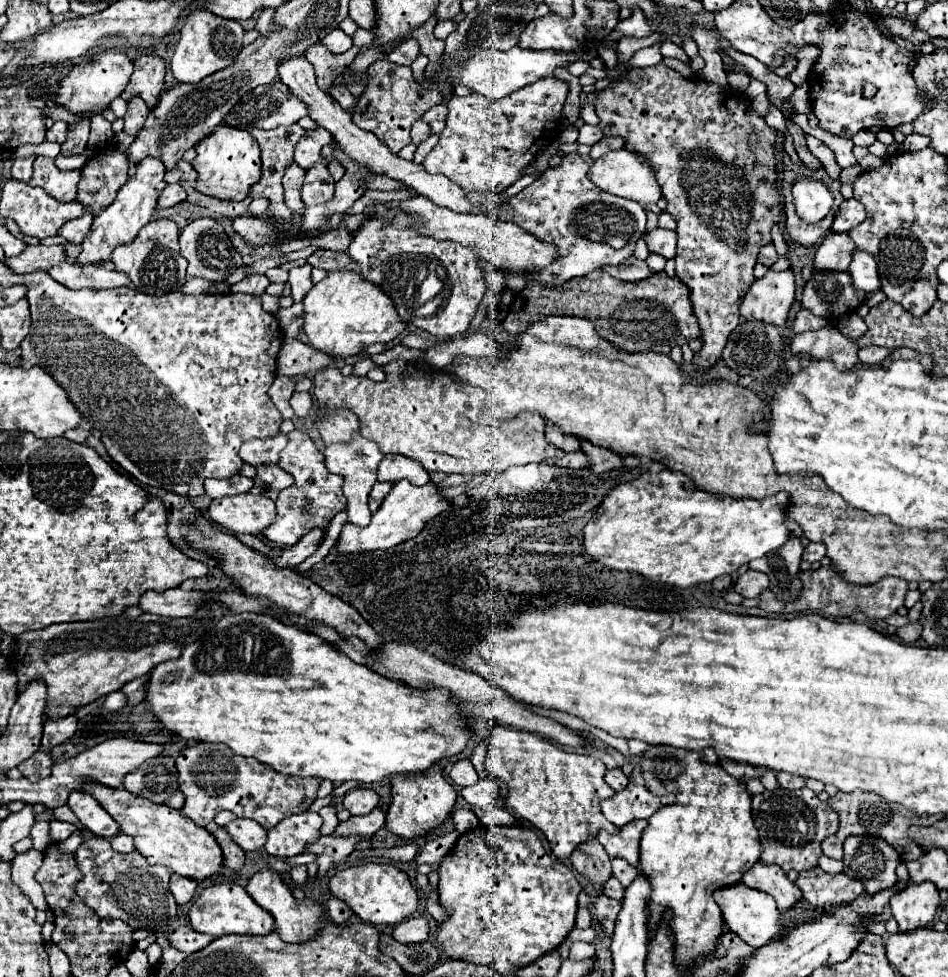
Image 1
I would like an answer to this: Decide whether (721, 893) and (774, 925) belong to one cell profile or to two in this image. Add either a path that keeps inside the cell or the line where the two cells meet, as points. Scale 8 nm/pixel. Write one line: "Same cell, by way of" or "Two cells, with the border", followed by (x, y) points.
Same cell, by way of (743, 914)

